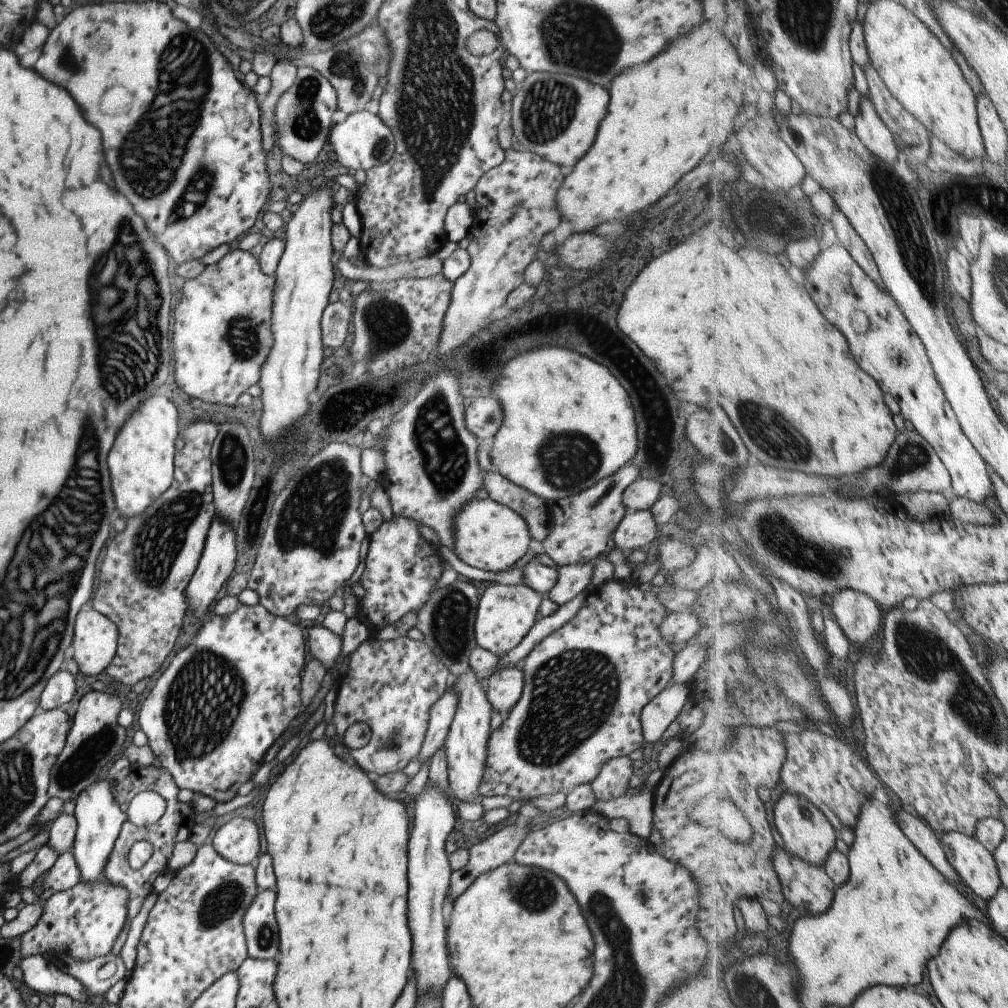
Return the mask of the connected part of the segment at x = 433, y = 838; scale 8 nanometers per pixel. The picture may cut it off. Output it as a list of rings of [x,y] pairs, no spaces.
[[[426,783],[420,796],[414,799],[414,823],[410,844],[408,844],[408,880],[410,880],[410,900],[408,900],[408,926],[412,934],[411,973],[416,980],[416,1000],[424,994],[443,997],[444,986],[453,973],[448,965],[448,942],[446,942],[447,922],[450,919],[450,904],[446,904],[452,868],[446,854],[446,840],[454,828],[458,816],[448,794],[444,790]]]

